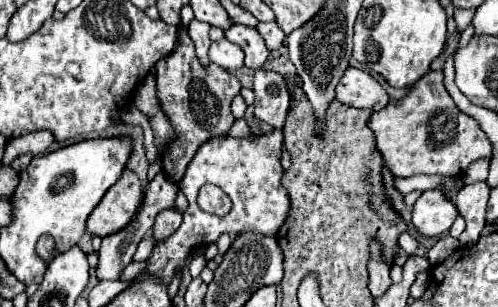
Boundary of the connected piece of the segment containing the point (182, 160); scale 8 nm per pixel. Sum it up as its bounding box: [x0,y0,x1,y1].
[156,26,240,182]

